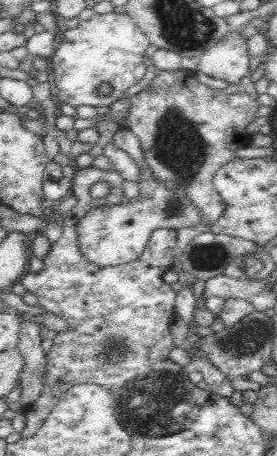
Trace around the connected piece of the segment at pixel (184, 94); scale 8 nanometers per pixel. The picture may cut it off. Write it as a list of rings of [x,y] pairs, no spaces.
[[[178,69],[175,71],[165,71],[158,70],[151,75],[151,83],[144,86],[144,88],[135,94],[129,101],[129,129],[131,132],[138,138],[141,144],[141,149],[143,152],[143,157],[147,165],[150,167],[150,170],[154,173],[154,176],[157,176],[158,180],[161,180],[168,188],[174,188],[174,186],[178,188],[183,188],[186,196],[201,210],[203,225],[200,223],[198,226],[192,228],[183,228],[177,232],[177,243],[174,250],[174,260],[178,261],[181,257],[181,254],[184,252],[185,248],[190,244],[190,241],[199,234],[208,231],[208,224],[212,224],[212,222],[216,222],[224,211],[227,208],[227,204],[222,200],[222,197],[217,193],[216,187],[213,185],[213,178],[217,175],[218,170],[224,167],[225,164],[232,163],[234,159],[237,158],[237,150],[244,148],[245,145],[251,144],[252,136],[248,135],[247,128],[248,125],[252,122],[254,123],[256,118],[256,112],[258,110],[258,103],[256,100],[247,95],[243,90],[238,93],[226,94],[220,89],[215,89],[209,87],[206,84],[203,84],[198,80],[197,76],[198,71],[189,70],[189,69]]]

